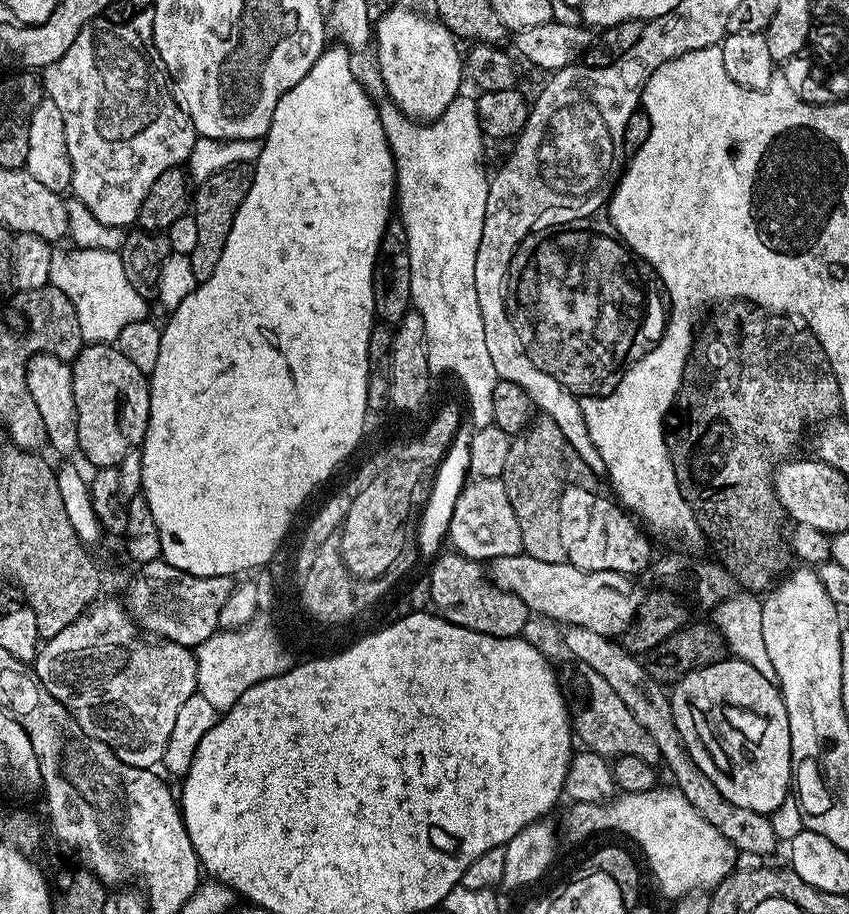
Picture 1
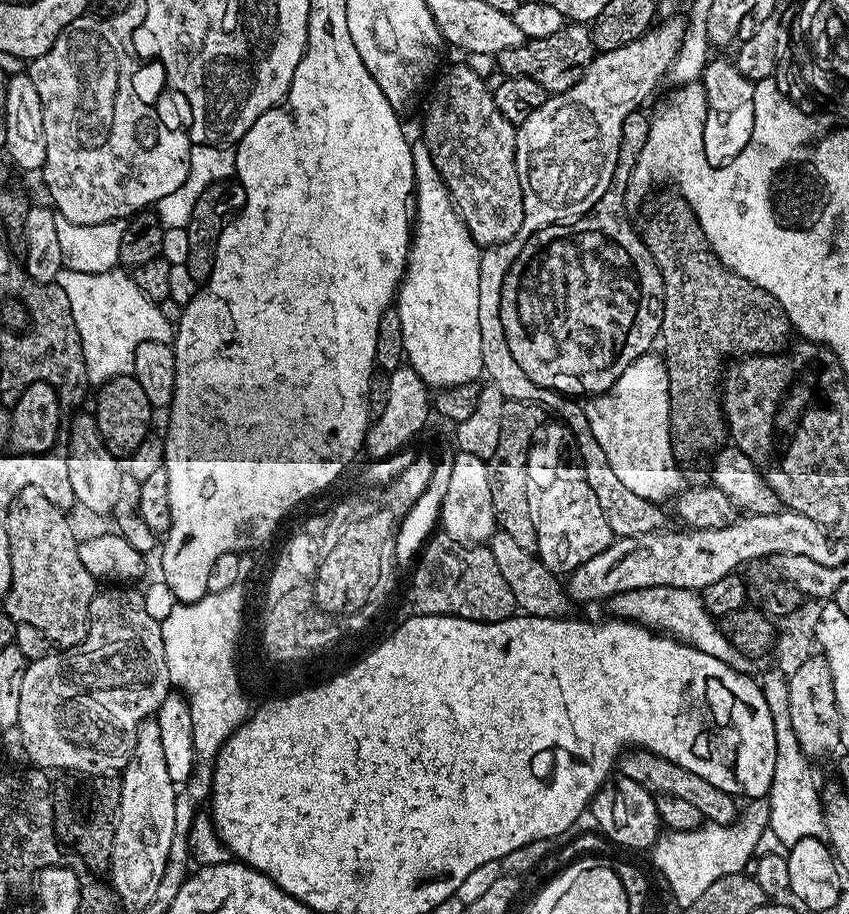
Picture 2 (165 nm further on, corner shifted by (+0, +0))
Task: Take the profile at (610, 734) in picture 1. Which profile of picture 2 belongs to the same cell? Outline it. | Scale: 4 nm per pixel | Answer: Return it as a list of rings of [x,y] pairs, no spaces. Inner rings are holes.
[[[643,750],[625,751],[618,761],[618,772],[619,775],[630,778],[630,782],[638,782],[638,786],[642,786],[656,796],[686,798],[686,802],[691,802],[711,823],[732,824],[738,817],[737,797],[718,790],[718,786],[706,782],[706,778],[698,778],[698,774],[694,774],[691,768],[678,766],[653,752]]]

